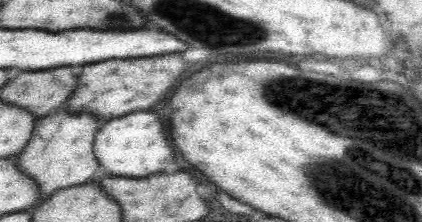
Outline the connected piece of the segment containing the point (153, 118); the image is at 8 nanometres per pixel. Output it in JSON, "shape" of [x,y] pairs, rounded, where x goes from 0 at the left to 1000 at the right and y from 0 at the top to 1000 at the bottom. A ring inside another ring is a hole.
{"shape":[[[329,495],[246,545],[225,604],[220,680],[235,716],[239,784],[273,797],[334,802],[386,775],[415,730],[415,667],[400,631],[386,532],[363,495]]]}

